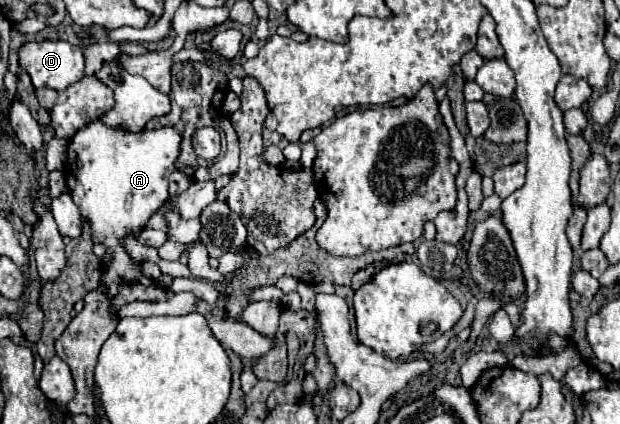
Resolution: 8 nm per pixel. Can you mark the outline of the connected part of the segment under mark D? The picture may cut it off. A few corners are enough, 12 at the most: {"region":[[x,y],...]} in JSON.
{"region":[[62,40],[26,42],[20,68],[60,92],[84,76],[84,54]]}

